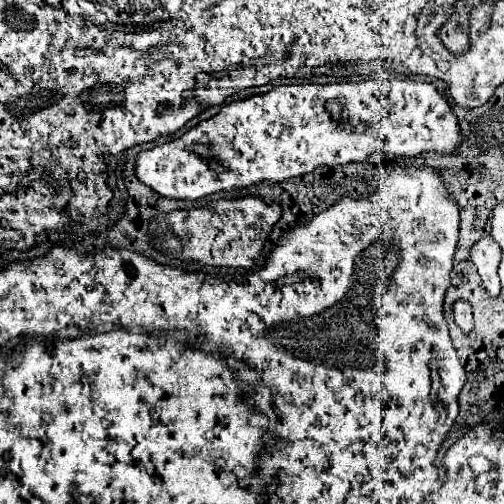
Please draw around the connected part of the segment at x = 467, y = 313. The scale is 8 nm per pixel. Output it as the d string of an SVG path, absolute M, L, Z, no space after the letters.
M460 299L460 301L454 303L452 311L454 311L454 321L456 321L456 325L458 325L464 333L470 333L472 327L474 327L474 323L472 323L472 307L470 307L470 303Z

